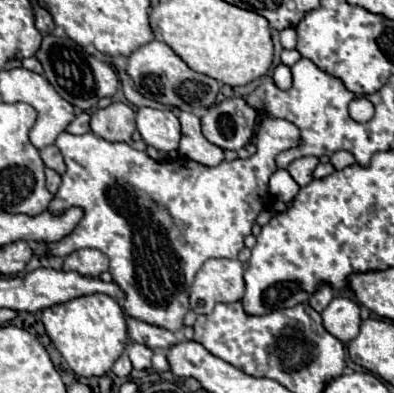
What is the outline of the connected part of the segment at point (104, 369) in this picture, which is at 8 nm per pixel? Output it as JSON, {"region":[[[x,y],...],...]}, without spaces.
{"region":[[[105,293],[83,295],[67,303],[47,307],[43,309],[41,321],[69,369],[79,377],[101,377],[109,373],[129,341],[123,309],[117,299]]]}

